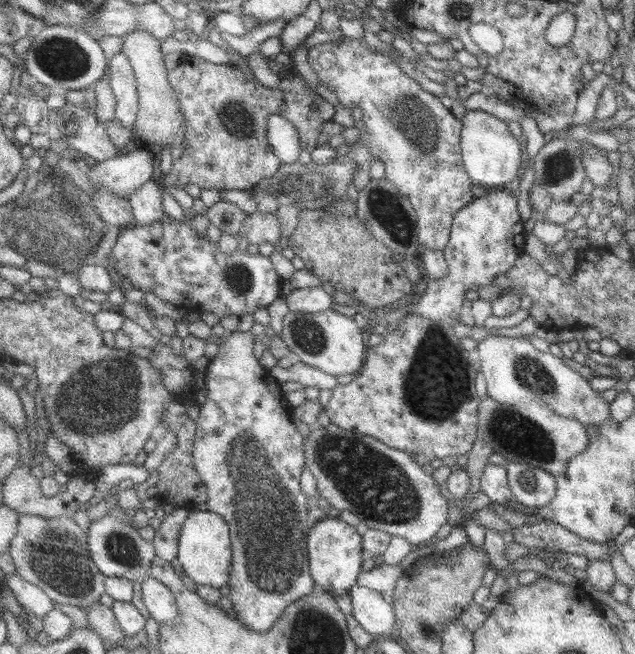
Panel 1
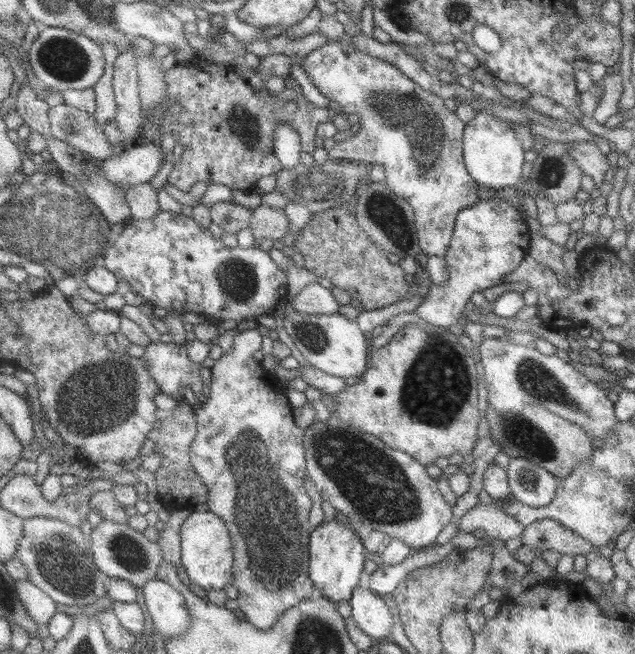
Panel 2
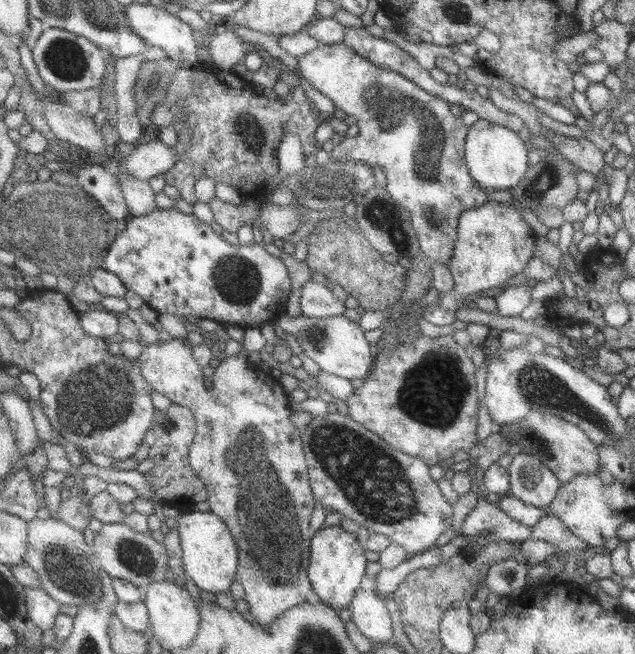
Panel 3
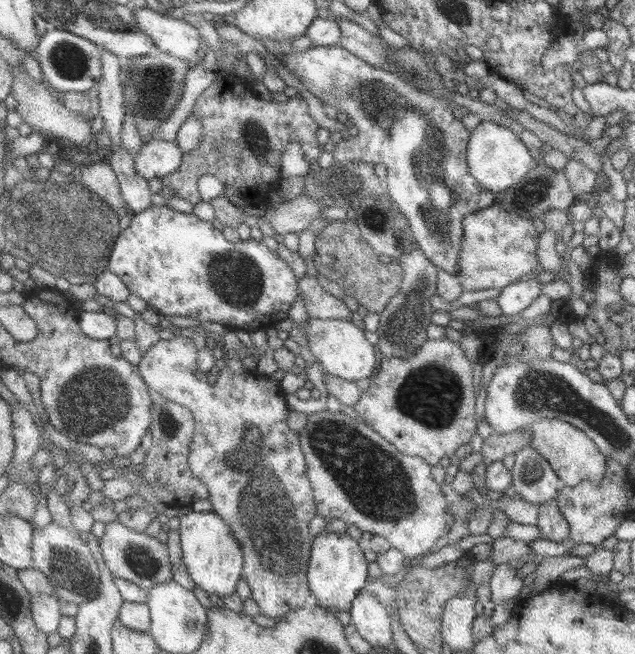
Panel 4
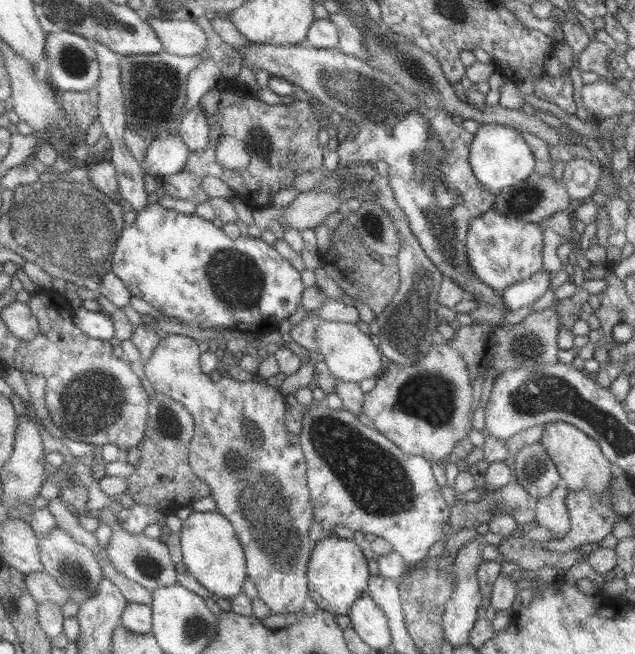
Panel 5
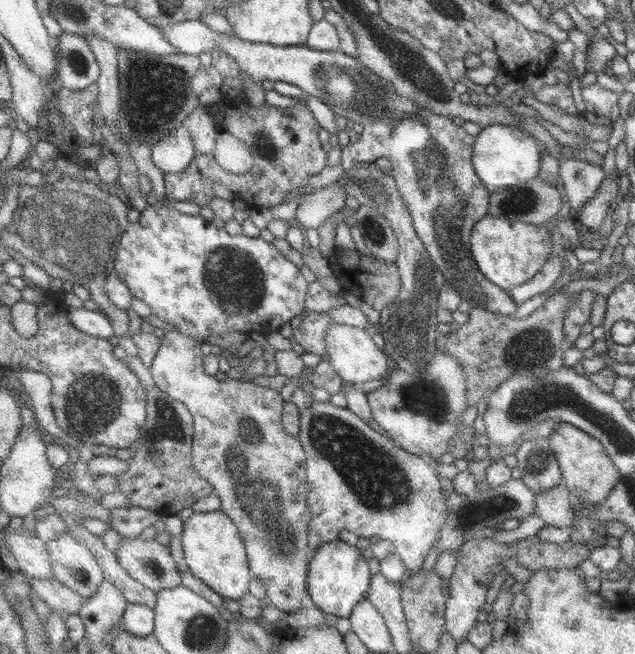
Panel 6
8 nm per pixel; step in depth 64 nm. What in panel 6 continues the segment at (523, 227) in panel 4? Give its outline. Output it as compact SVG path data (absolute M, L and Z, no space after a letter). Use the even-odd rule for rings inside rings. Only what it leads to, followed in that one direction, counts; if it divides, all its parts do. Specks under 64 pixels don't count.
M487 214L474 222L469 241L470 256L478 271L491 284L507 291L527 282L553 254L550 234L545 225L534 225L525 222L511 221Z

